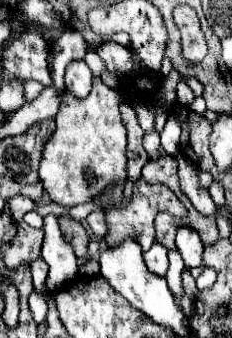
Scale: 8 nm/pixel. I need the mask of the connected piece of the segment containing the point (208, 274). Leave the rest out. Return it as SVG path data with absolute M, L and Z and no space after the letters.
M202 262L202 273L196 278L196 284L200 291L210 288L216 281L216 272Z

